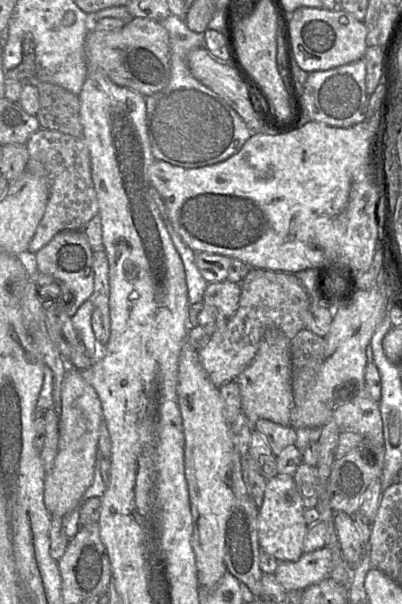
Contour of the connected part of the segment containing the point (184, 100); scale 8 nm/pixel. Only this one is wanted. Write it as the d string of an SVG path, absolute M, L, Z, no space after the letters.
M160 22L169 34L170 79L161 91L146 98L146 125L155 160L186 169L222 162L238 153L253 132L240 115L217 93L191 73L188 54L205 47L204 33L188 31L184 26L170 27Z

